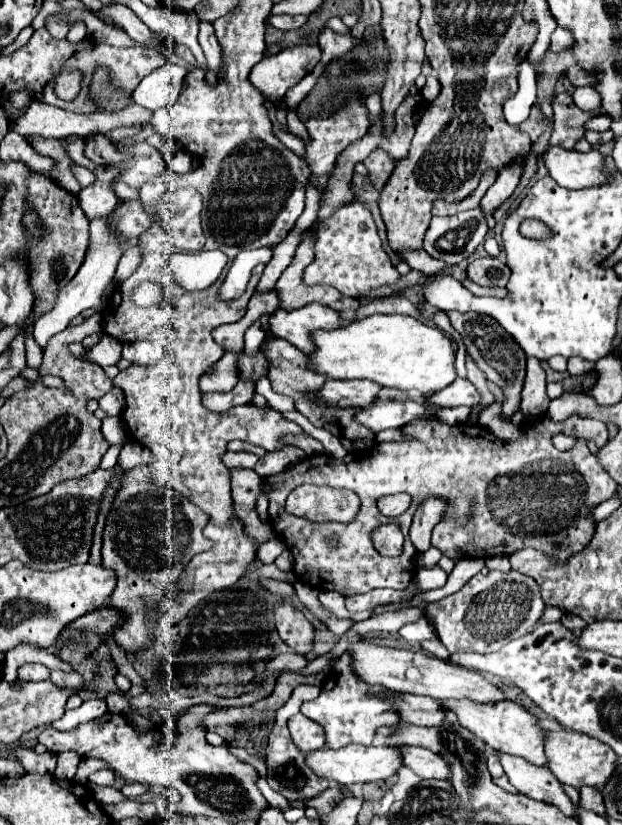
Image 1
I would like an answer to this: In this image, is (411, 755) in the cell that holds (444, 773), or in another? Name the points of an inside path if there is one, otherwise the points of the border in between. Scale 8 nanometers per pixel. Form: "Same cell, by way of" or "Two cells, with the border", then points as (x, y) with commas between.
Same cell, by way of (427, 766)

